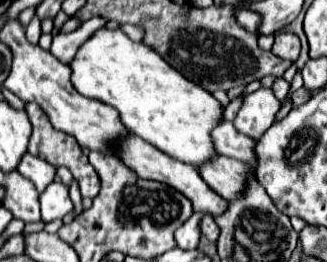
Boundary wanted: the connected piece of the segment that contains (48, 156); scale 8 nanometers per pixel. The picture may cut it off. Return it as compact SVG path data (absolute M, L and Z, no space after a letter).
M26 103L26 113L32 119L32 135L30 135L30 141L28 141L28 153L46 159L52 165L64 165L64 167L68 167L70 173L74 175L74 179L80 185L82 197L94 199L100 193L100 177L98 177L96 169L88 163L88 157L82 151L82 147L78 145L78 141L72 135L68 135L68 133L62 133L58 129L52 129L46 113L36 103Z

